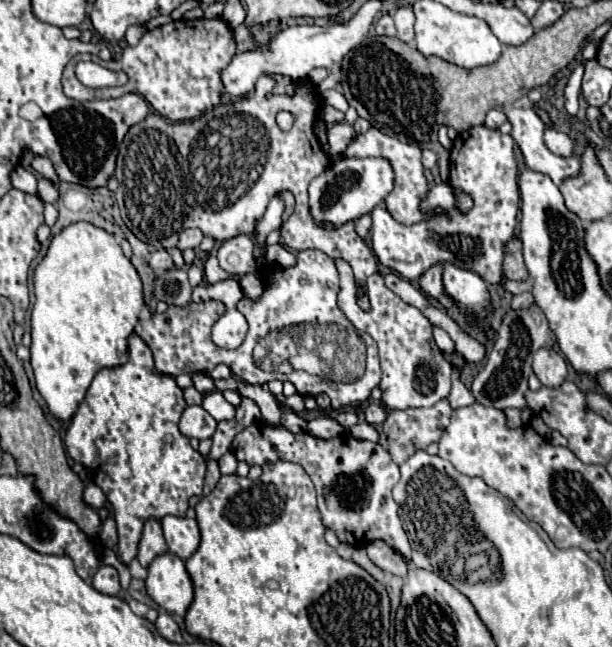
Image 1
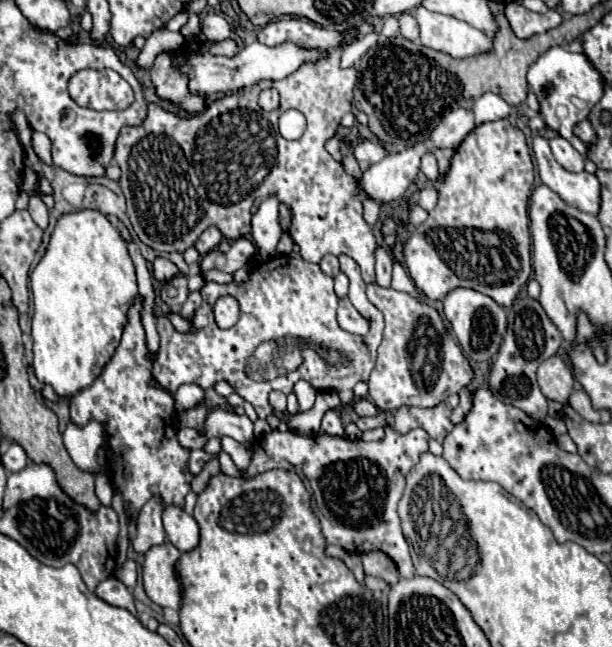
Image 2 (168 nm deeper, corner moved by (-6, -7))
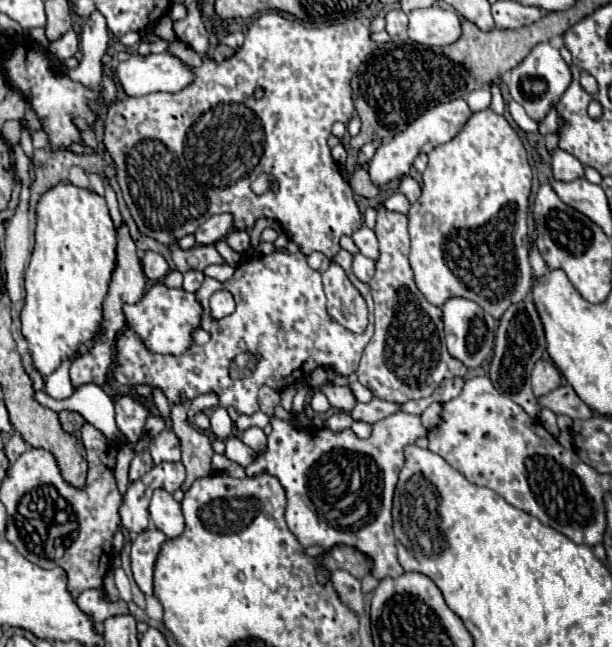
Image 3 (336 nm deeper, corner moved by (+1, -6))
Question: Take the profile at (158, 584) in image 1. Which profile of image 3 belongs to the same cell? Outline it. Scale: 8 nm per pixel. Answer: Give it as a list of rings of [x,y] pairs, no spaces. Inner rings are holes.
[[[147,528],[145,532],[137,534],[131,544],[131,568],[133,578],[139,586],[139,590],[145,596],[153,594],[153,572],[155,562],[161,552],[161,546],[165,544],[167,536],[157,528]]]

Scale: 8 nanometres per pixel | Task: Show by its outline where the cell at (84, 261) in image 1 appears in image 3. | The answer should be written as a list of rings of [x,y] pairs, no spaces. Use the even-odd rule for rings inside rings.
[[[59,184],[45,192],[37,204],[37,230],[35,248],[29,268],[25,272],[25,306],[21,312],[21,332],[29,342],[29,352],[35,370],[47,378],[61,362],[79,352],[81,344],[91,342],[97,336],[103,320],[103,302],[109,292],[111,274],[117,266],[117,234],[105,204],[105,198],[95,192],[81,190],[73,184]]]

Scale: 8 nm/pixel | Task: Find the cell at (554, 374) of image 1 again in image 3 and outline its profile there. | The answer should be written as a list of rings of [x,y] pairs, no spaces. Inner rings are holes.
[[[539,360],[533,368],[533,394],[537,398],[553,392],[561,384],[561,374],[555,368],[555,364],[547,360]]]

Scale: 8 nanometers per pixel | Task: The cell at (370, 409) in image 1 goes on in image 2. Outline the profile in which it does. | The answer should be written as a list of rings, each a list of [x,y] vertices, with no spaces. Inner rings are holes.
[[[354,399],[352,401],[352,411],[358,415],[358,417],[368,417],[368,415],[376,415],[376,405],[370,401],[370,399]]]

